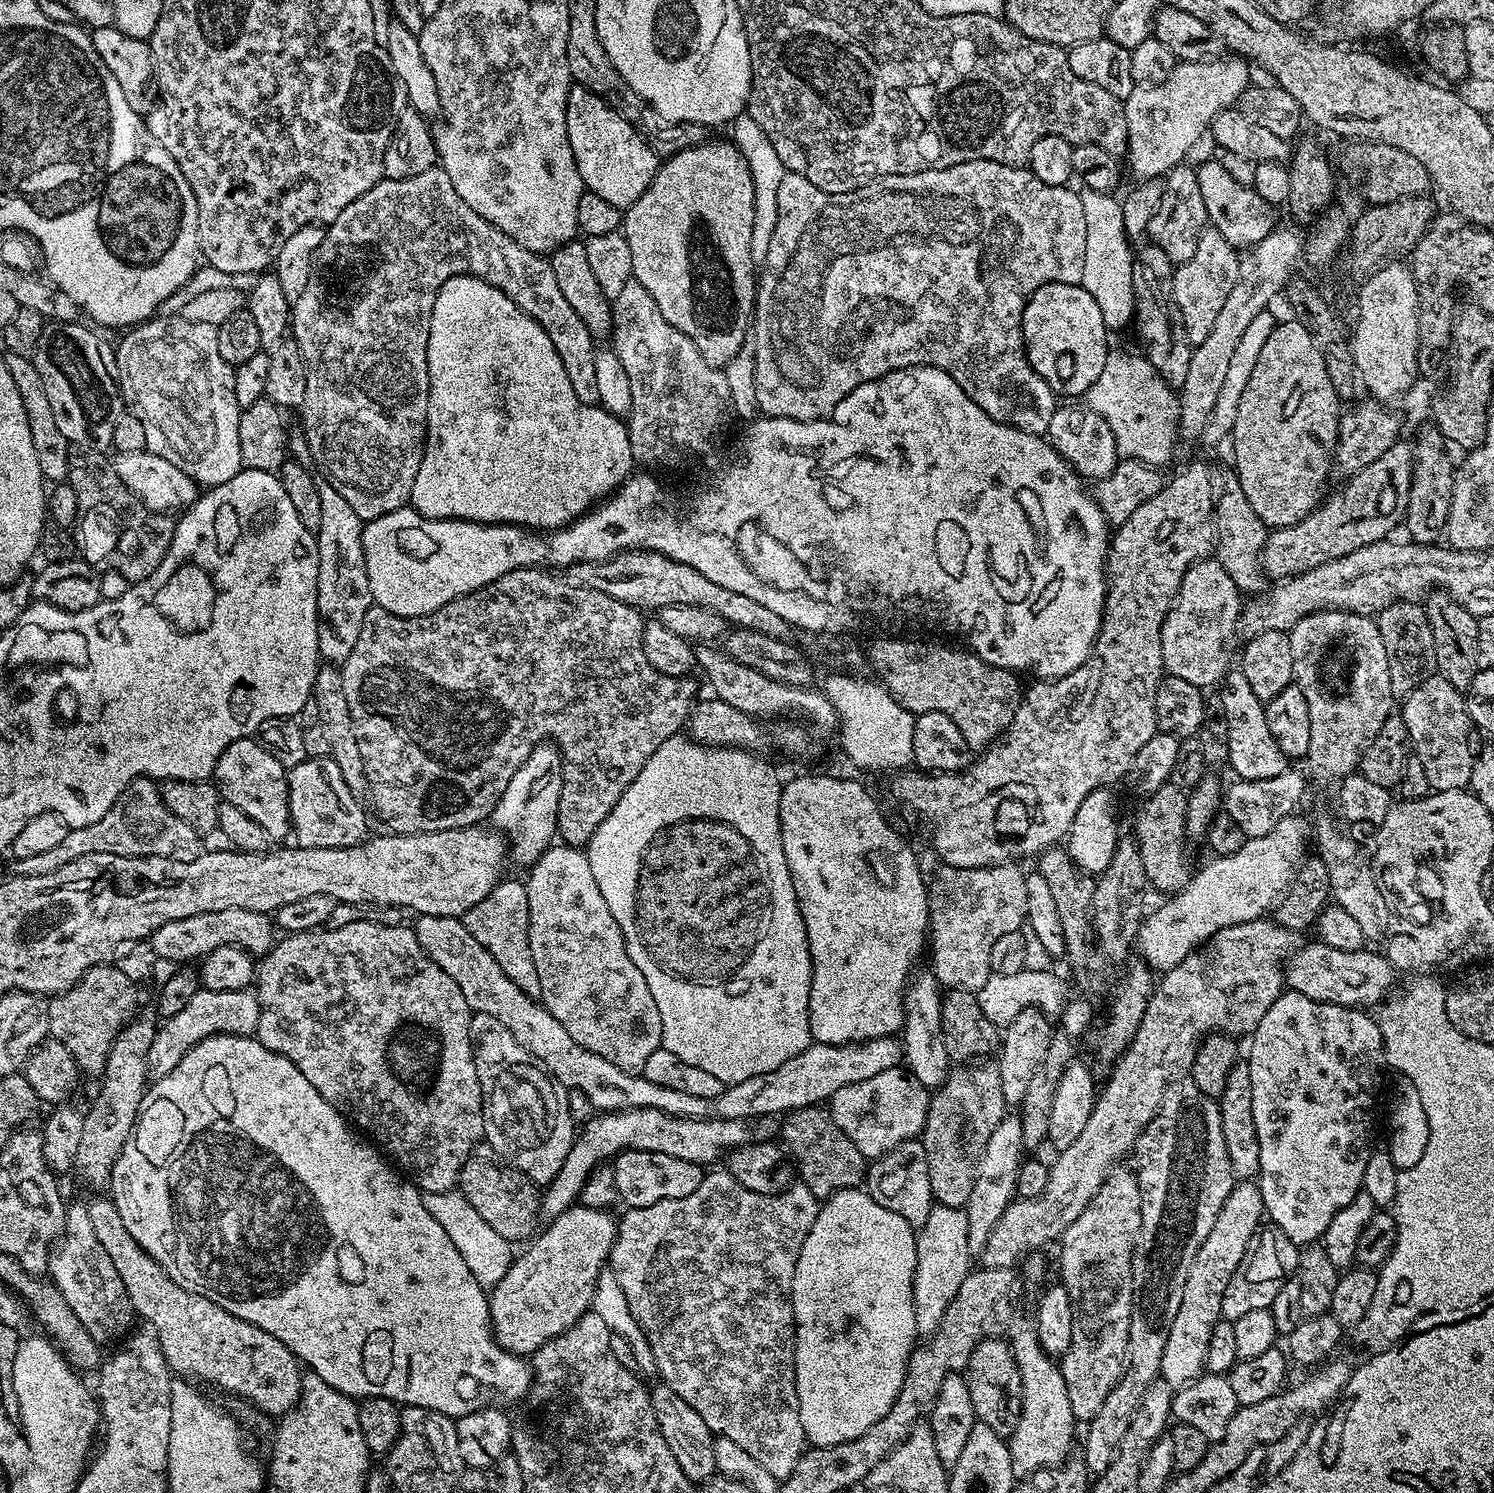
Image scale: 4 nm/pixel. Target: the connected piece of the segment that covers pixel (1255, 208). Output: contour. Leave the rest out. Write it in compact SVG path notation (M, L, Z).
M1216 159L1198 165L1196 177L1198 187L1202 190L1202 202L1206 202L1209 225L1216 228L1218 234L1222 234L1222 238L1226 238L1226 242L1230 242L1233 248L1237 250L1252 248L1277 227L1277 209L1268 204L1266 198L1258 198L1254 189L1237 182L1223 166L1218 166Z

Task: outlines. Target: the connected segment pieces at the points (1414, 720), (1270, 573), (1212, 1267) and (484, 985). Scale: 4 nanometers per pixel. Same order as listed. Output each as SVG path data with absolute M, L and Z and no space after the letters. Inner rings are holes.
M1437 674L1418 685L1409 696L1403 697L1402 704L1404 704L1402 715L1408 731L1408 743L1411 751L1418 758L1418 762L1422 762L1422 770L1428 779L1429 789L1437 792L1467 789L1472 782L1472 771L1477 753L1474 748L1472 752L1474 729L1468 713L1465 693L1459 688L1450 686L1450 682L1446 682L1443 676Z
M1397 442L1382 454L1382 458L1374 458L1370 466L1347 477L1336 493L1329 495L1306 518L1302 518L1294 526L1271 529L1262 546L1260 567L1269 581L1279 582L1292 576L1302 574L1306 570L1314 570L1314 566L1322 566L1322 562L1330 562L1334 558L1342 558L1346 554L1354 554L1354 550L1362 550L1362 546L1370 546L1374 542L1391 537L1392 531L1404 523L1404 515L1410 502L1410 482L1412 481L1412 444Z
M1233 1183L1218 1214L1218 1222L1214 1222L1210 1234L1206 1234L1206 1242L1198 1246L1194 1262L1190 1262L1190 1274L1186 1274L1186 1286L1182 1286L1182 1302L1178 1305L1178 1314L1174 1314L1174 1323L1171 1324L1170 1334L1166 1338L1160 1376L1173 1390L1198 1379L1205 1371L1210 1334L1216 1323L1222 1319L1222 1294L1226 1294L1226 1285L1230 1278L1234 1278L1234 1270L1238 1270L1238 1262L1242 1262L1246 1246L1250 1246L1250 1238L1254 1238L1265 1216L1259 1183Z
M417 915L415 919L414 931L422 950L435 964L442 966L442 970L446 970L446 974L450 974L450 978L454 978L454 982L458 982L458 990L462 990L462 994L466 994L466 1002L472 1011L490 1014L490 1018L498 1018L498 1022L502 1022L502 1026L506 1026L506 1030L510 1030L510 1034L514 1034L514 1042L518 1042L518 1046L525 1048L548 1071L548 1075L557 1084L565 1089L571 1090L573 1088L574 1091L581 1092L600 1112L621 1112L627 1108L653 1108L654 1110L662 1110L671 1116L694 1118L695 1120L703 1120L705 1117L714 1120L755 1120L757 1116L776 1118L781 1114L797 1112L800 1108L814 1108L823 1105L825 1102L831 1101L833 1094L842 1086L850 1086L854 1082L866 1082L870 1078L874 1078L874 1074L882 1074L882 1070L899 1068L904 1059L903 1043L896 1036L862 1040L859 1044L818 1044L813 1042L806 1050L802 1050L802 1054L782 1062L782 1066L778 1066L766 1074L754 1074L754 1078L746 1078L746 1082L729 1084L711 1098L674 1090L668 1086L658 1086L658 1082L650 1082L642 1074L627 1072L614 1066L614 1062L606 1062L606 1058L594 1054L594 1050L586 1050L586 1046L578 1046L578 1042L574 1042L574 1038L570 1038L570 1033L564 1029L562 1022L558 1022L558 1018L554 1018L554 1014L550 1014L550 1010L546 1010L539 1000L532 1000L526 994L522 994L522 990L518 990L518 986L514 986L514 982L510 982L510 978L506 978L506 974L502 974L502 966L498 966L498 962L494 962L494 958L490 958L488 951L482 946L478 946L478 942L474 942L470 930L466 930L463 919L455 916L422 915Z

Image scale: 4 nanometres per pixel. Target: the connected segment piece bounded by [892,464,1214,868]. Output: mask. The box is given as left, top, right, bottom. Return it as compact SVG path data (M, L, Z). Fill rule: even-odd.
M1188 464L1173 480L1169 479L1150 502L1142 502L1126 522L1122 522L1111 533L1106 561L1106 579L1108 593L1104 595L1104 617L1092 647L1092 653L1070 674L1057 680L1032 682L1020 697L1020 705L1010 722L1007 732L996 743L979 753L980 756L971 761L963 772L925 772L923 770L900 770L892 780L892 796L900 804L905 804L912 812L917 812L928 823L928 832L932 835L932 848L940 855L939 863L949 868L989 868L992 864L1024 862L1027 856L1039 857L1050 847L1059 845L1067 837L1082 800L1091 791L1115 785L1115 780L1123 781L1127 777L1130 766L1134 762L1134 754L1150 742L1152 735L1158 731L1154 714L1154 694L1158 694L1160 681L1164 679L1164 663L1162 662L1162 622L1166 614L1176 603L1176 595L1180 592L1182 578L1186 570L1197 560L1207 560L1214 552L1214 472L1204 464Z

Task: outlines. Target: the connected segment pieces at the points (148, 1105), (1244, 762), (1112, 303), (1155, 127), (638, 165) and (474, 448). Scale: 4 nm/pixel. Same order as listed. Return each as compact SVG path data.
M214 1035L198 1042L198 1046L191 1048L180 1059L178 1066L174 1066L174 1070L170 1074L159 1077L145 1091L132 1138L126 1142L126 1146L120 1151L112 1167L110 1199L114 1202L114 1206L118 1206L118 1215L122 1218L122 1223L126 1226L128 1233L134 1238L134 1242L138 1242L138 1246L142 1246L142 1250L146 1250L146 1254L150 1254L150 1258L154 1258L154 1262L158 1262L158 1266L162 1266L162 1270L166 1270L166 1274L171 1280L177 1280L182 1287L195 1290L198 1295L210 1298L210 1302L222 1306L222 1310L234 1314L234 1318L242 1318L246 1322L266 1330L266 1334L274 1334L274 1338L278 1338L278 1342L282 1342L282 1346L290 1349L305 1369L318 1374L328 1386L340 1391L342 1395L353 1397L357 1401L386 1398L398 1406L425 1408L453 1418L476 1412L479 1408L489 1407L495 1401L492 1400L495 1396L501 1396L504 1400L520 1400L523 1396L525 1399L529 1395L533 1381L529 1361L506 1351L502 1346L498 1346L498 1342L492 1335L492 1319L488 1313L489 1293L480 1285L478 1278L474 1278L474 1274L470 1274L470 1266L466 1266L462 1254L458 1254L454 1242L450 1242L450 1234L446 1234L446 1230L442 1230L442 1226L438 1226L434 1214L430 1214L430 1210L426 1210L420 1189L412 1183L411 1179L405 1178L403 1175L400 1175L401 1177L396 1176L397 1169L371 1143L368 1143L369 1145L363 1144L359 1138L361 1139L350 1127L349 1121L340 1115L340 1111L334 1106L330 1106L330 1102L326 1102L326 1098L322 1098L322 1094L318 1094L318 1090L314 1090L314 1086L310 1086L310 1082L306 1082L302 1070L298 1070L298 1066L294 1066L294 1062L290 1062L290 1058L277 1052L271 1052L252 1036Z
M1232 670L1225 675L1222 687L1218 692L1225 711L1227 729L1229 731L1229 756L1227 763L1242 780L1261 780L1274 778L1277 774L1289 771L1290 760L1284 751L1274 742L1274 734L1270 734L1270 726L1266 726L1264 713L1265 701L1250 690L1250 682L1246 682L1246 674Z
M1083 187L1080 191L1082 198L1082 210L1085 212L1086 221L1086 251L1085 265L1083 266L1080 284L1086 290L1102 311L1102 320L1109 331L1116 330L1128 325L1135 317L1135 296L1133 294L1133 258L1135 256L1130 238L1125 234L1125 222L1122 219L1122 202L1111 193L1090 190Z
M1224 54L1221 60L1205 58L1177 63L1176 69L1166 78L1163 84L1145 84L1132 89L1124 101L1126 128L1128 130L1128 151L1126 164L1132 167L1136 178L1160 178L1172 171L1177 164L1185 163L1191 146L1201 135L1209 131L1212 119L1233 107L1243 92L1249 88L1249 61L1239 54Z
M574 86L566 102L566 138L574 150L574 162L585 189L627 210L650 186L658 167L658 153L622 114L615 112L589 88Z
M451 276L434 298L430 318L428 359L428 435L424 441L422 462L414 478L411 507L431 520L473 520L475 524L514 524L529 530L565 528L593 506L612 495L634 472L628 425L621 417L610 414L595 404L587 404L574 394L570 374L550 342L550 334L534 318L530 318L502 290L477 276Z

